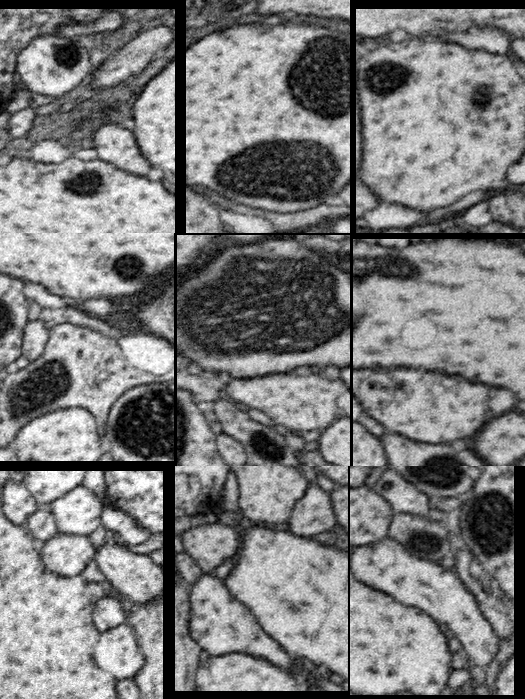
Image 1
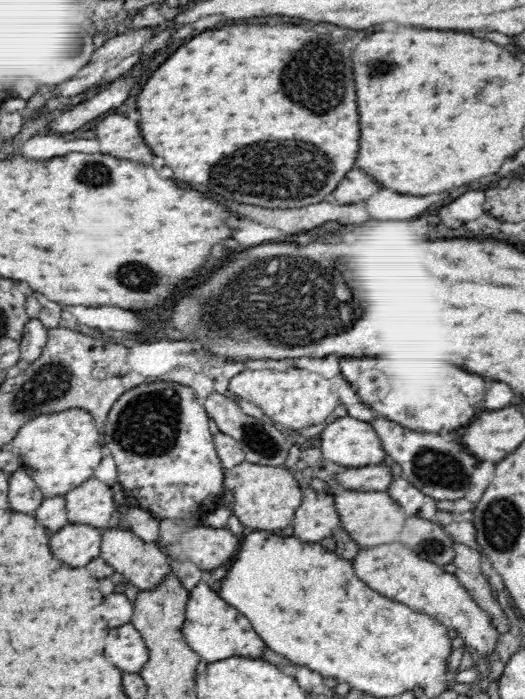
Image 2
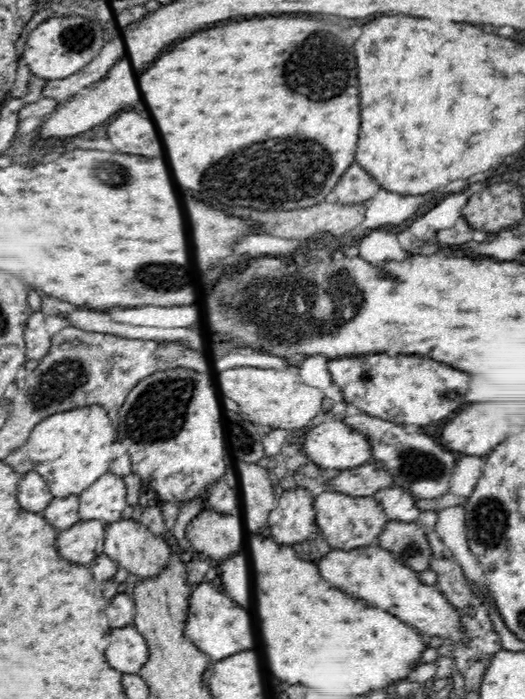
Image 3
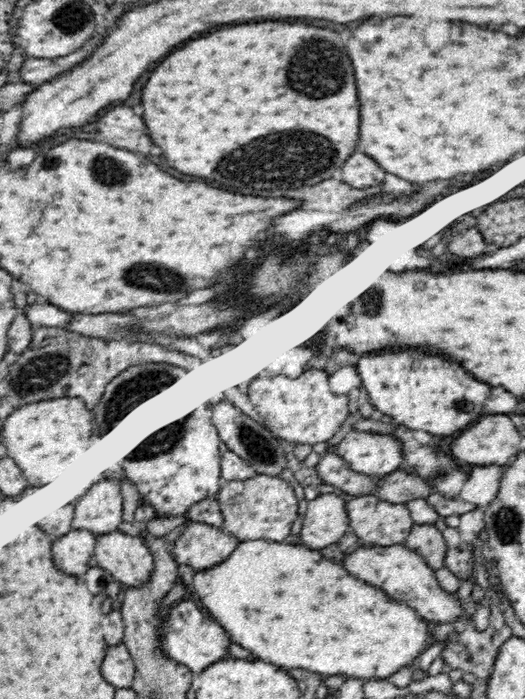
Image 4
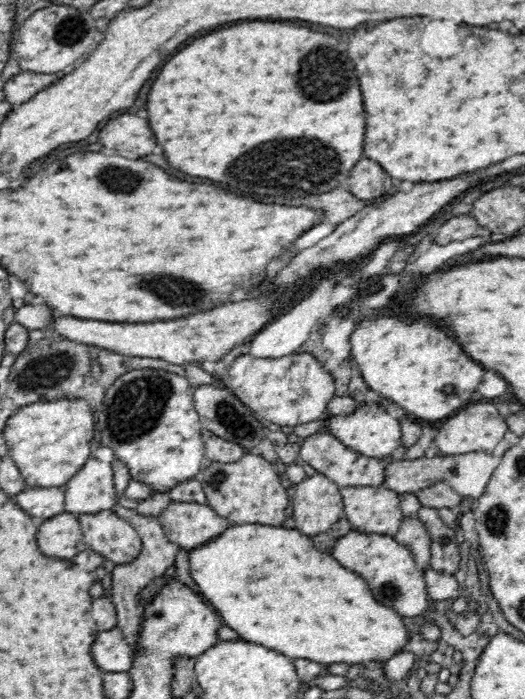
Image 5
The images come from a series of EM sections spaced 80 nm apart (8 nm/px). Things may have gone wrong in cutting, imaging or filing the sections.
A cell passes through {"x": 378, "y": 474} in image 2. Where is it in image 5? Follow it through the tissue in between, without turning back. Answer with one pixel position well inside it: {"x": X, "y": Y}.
{"x": 403, "y": 476}

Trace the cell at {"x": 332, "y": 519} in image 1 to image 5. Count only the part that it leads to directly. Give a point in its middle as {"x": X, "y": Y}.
{"x": 318, "y": 501}

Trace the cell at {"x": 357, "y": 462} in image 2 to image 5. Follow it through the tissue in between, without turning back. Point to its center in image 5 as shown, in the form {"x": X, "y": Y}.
{"x": 371, "y": 430}

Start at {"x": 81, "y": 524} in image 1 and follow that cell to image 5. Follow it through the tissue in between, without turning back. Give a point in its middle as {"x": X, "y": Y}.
{"x": 94, "y": 490}

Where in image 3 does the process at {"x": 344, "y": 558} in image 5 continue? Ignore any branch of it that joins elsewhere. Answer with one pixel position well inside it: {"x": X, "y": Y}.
{"x": 367, "y": 573}

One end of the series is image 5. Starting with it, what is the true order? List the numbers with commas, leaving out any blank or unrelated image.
5, 4, 3, 2, 1

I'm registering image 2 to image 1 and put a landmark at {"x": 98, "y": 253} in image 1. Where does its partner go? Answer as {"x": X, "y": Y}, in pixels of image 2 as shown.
{"x": 99, "y": 259}

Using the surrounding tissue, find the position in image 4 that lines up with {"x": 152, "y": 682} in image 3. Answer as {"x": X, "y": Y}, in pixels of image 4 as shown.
{"x": 146, "y": 697}

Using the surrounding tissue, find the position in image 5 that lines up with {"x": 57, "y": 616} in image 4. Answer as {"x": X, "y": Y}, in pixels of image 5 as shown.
{"x": 47, "y": 600}

